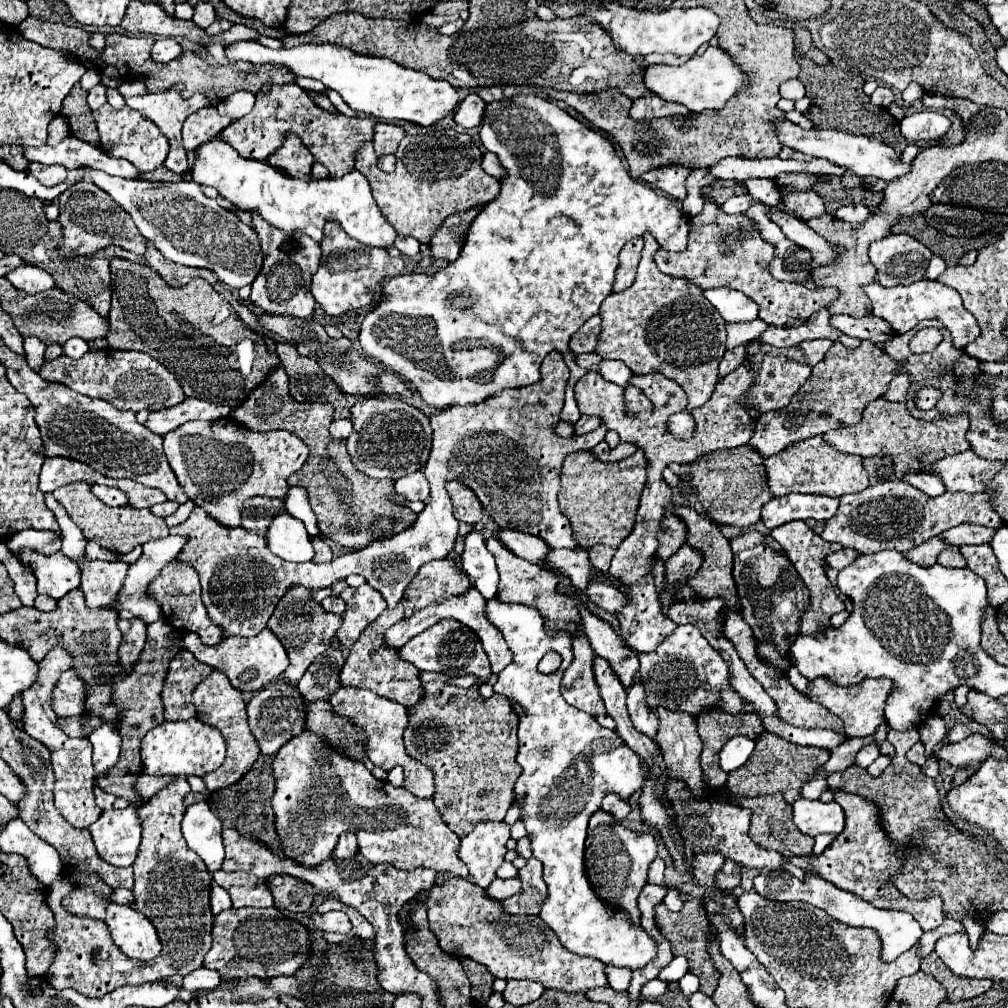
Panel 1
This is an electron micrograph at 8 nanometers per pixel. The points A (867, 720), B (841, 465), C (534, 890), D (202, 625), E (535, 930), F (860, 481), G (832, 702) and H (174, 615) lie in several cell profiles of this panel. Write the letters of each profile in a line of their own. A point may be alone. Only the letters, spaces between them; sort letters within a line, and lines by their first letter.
A G
B F
C
D H
E

